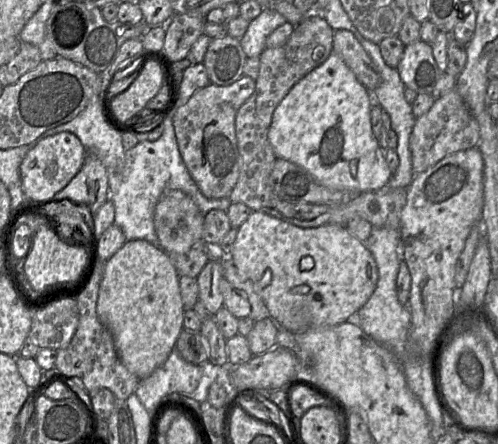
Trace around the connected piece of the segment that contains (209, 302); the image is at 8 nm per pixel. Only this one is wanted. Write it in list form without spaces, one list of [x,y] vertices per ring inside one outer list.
[[[211,258],[197,276],[199,301],[212,315],[224,306],[220,291],[221,277],[222,262],[219,258]]]

